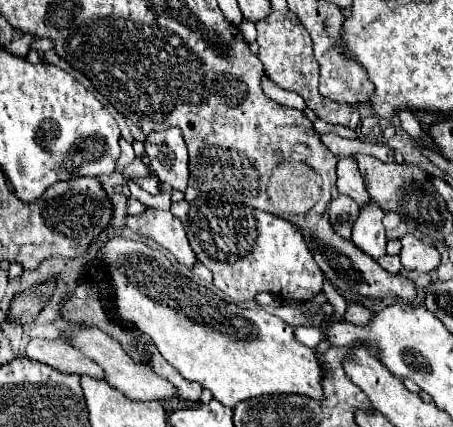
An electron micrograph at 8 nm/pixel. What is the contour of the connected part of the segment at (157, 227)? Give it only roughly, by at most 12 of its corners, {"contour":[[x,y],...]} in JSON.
{"contour":[[149,209],[127,217],[133,233],[153,239],[191,269],[197,257],[181,221]]}

